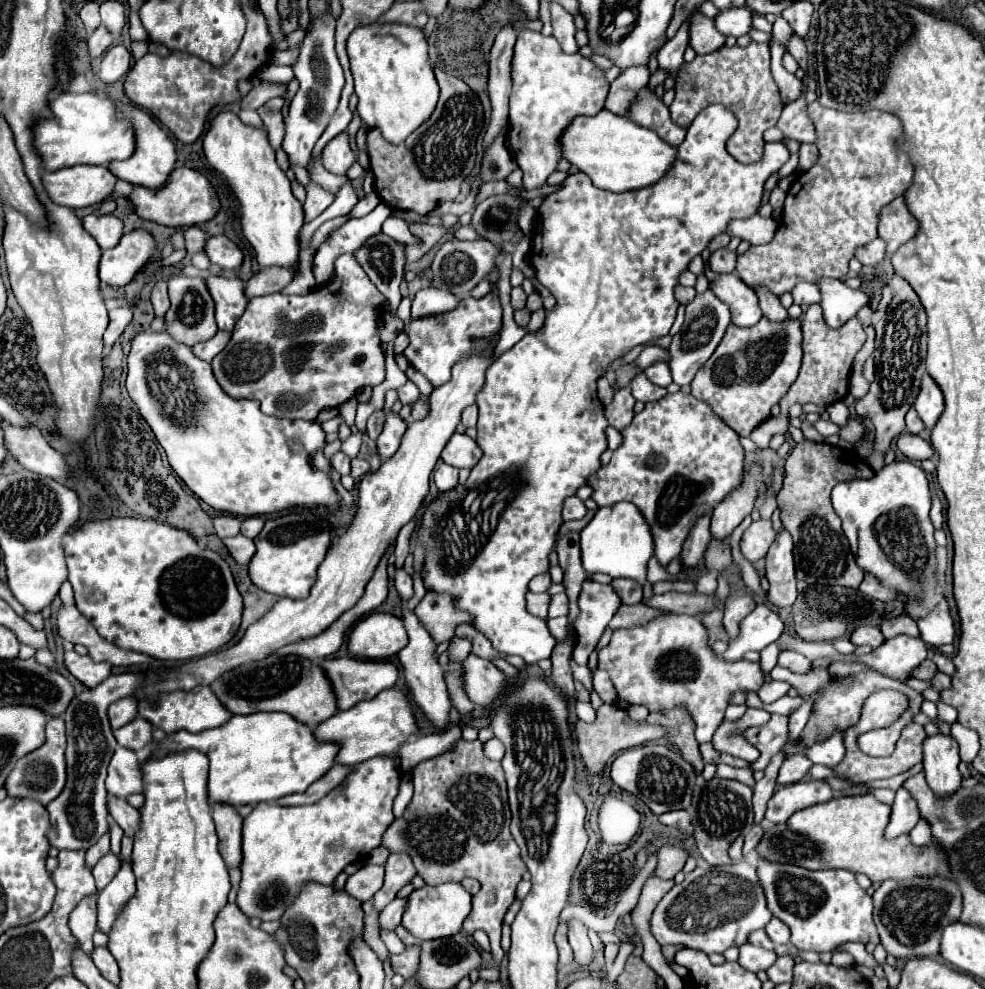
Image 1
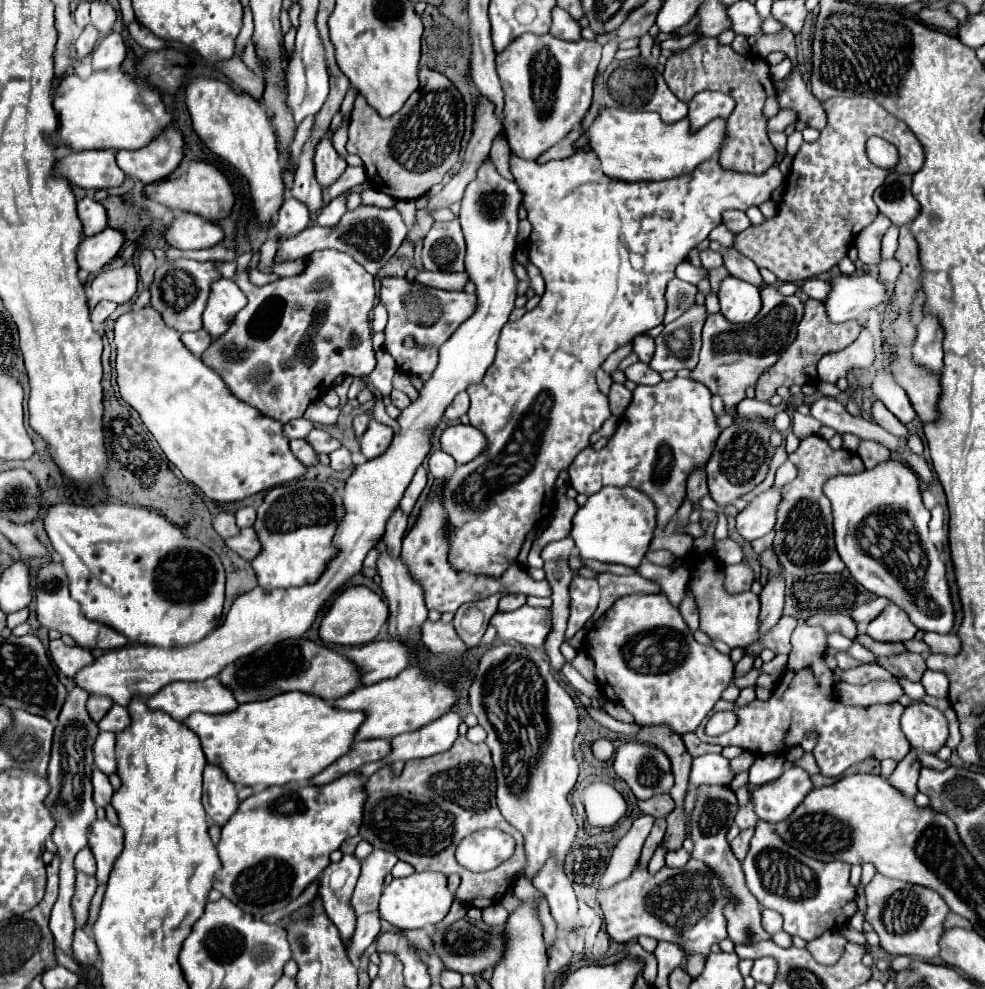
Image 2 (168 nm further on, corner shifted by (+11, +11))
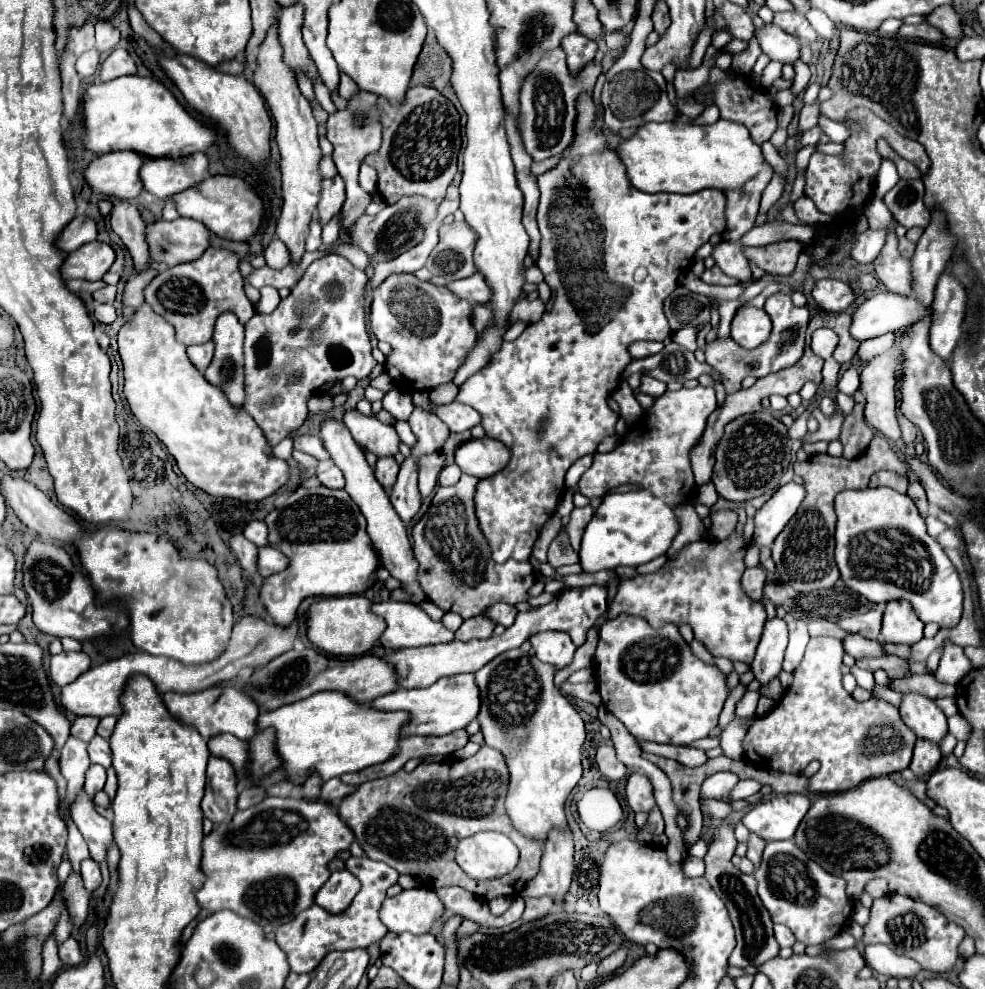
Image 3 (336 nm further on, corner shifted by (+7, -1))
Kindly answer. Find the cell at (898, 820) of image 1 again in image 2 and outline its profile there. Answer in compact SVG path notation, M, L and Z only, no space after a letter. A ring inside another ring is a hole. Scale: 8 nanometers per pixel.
M910 750L906 754L904 760L898 762L896 770L892 772L892 776L888 778L888 782L902 794L902 796L916 796L918 788L916 788L916 782L918 782L918 770L920 770L920 764L916 760L916 750Z

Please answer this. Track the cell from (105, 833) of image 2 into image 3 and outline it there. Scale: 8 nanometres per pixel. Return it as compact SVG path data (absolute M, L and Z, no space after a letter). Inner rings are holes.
M80 790L72 802L72 820L88 842L92 860L106 860L106 850L112 844L112 822L94 810L94 802L84 790Z

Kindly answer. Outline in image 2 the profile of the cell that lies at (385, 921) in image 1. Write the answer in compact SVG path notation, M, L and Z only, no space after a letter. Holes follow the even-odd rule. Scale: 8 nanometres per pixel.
M366 912L358 918L356 932L352 936L352 944L348 944L348 958L362 956L362 952L376 940L380 934L380 912Z

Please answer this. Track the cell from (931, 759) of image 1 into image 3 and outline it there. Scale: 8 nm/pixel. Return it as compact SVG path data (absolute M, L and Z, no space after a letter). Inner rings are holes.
M918 692L904 694L900 702L900 714L902 720L916 732L918 738L942 742L942 738L948 732L944 712L936 706L932 698L924 694Z

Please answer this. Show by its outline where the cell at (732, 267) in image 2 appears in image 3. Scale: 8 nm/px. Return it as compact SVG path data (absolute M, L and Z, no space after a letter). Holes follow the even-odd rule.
M726 240L718 242L712 250L712 258L716 260L716 266L722 268L724 274L728 274L732 278L738 278L742 284L752 280L748 260L746 260L742 248L736 248L736 244L726 242Z

